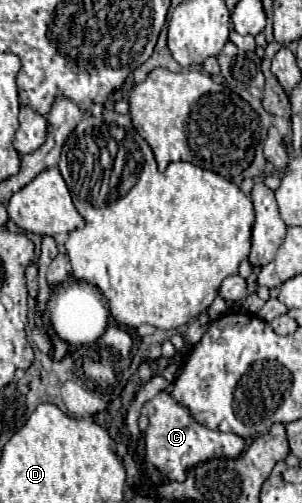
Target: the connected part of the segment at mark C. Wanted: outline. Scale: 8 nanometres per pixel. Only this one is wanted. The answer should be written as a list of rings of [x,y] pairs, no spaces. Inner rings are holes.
[[[159,392],[155,398],[147,400],[141,406],[141,414],[149,418],[149,428],[145,434],[145,444],[147,444],[147,460],[169,480],[181,482],[187,476],[187,470],[197,466],[199,462],[213,460],[213,458],[233,458],[239,456],[245,448],[245,440],[237,434],[223,434],[211,428],[205,428],[199,424],[191,412],[173,400],[169,392]]]

